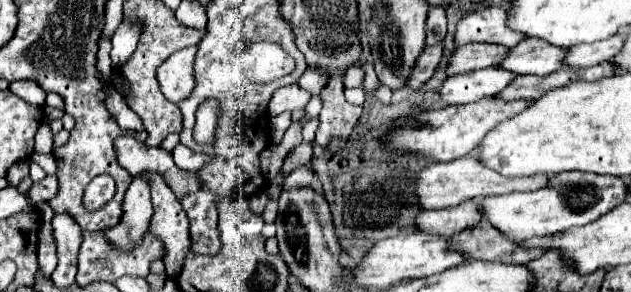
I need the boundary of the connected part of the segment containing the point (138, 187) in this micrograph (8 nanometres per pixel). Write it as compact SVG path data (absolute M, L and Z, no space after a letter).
M134 177L130 189L126 191L122 211L122 223L118 223L118 227L108 229L106 237L122 249L132 249L136 243L140 243L152 217L150 187L144 179Z

